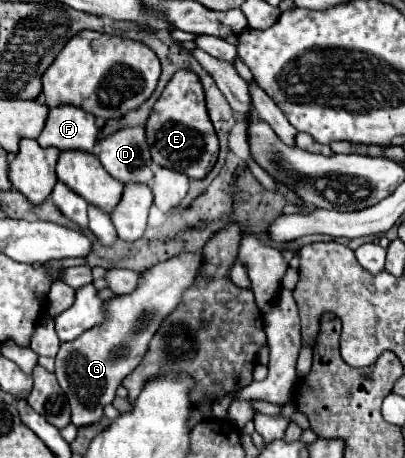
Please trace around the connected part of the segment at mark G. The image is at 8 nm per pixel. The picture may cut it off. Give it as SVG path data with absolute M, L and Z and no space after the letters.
M181 252L139 272L135 292L105 300L105 318L101 324L85 330L71 342L61 342L55 356L55 376L69 398L71 422L75 426L93 424L103 416L103 406L113 402L121 380L139 366L157 328L181 304L183 294L195 284L201 266L201 252Z

